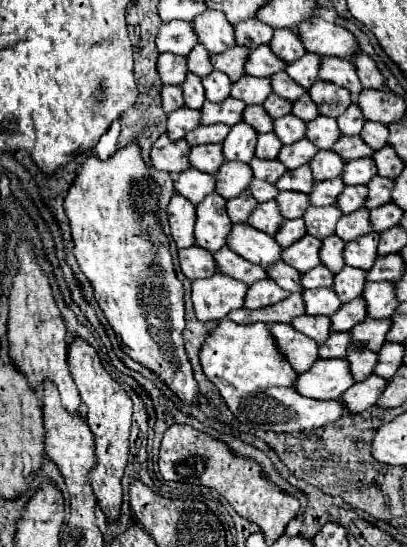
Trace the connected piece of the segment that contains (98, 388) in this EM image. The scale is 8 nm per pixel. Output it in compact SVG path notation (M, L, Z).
M74 338L68 346L68 366L72 380L86 404L86 420L94 434L96 446L96 466L90 470L90 484L100 502L100 508L110 520L116 520L122 504L122 474L128 462L128 436L132 424L132 400L128 392L104 370L96 350L84 340Z

